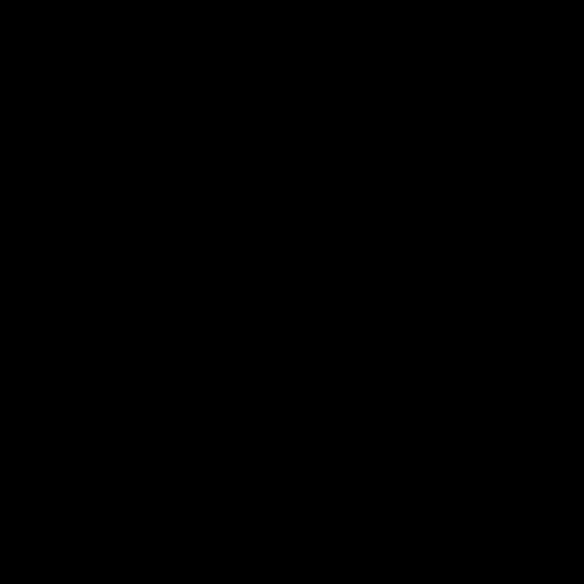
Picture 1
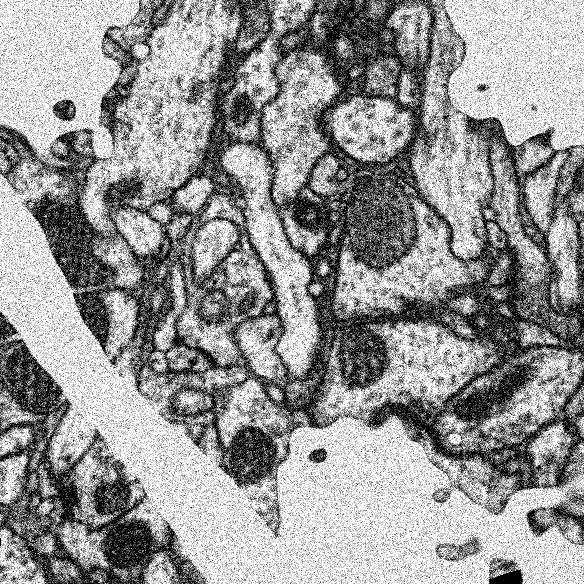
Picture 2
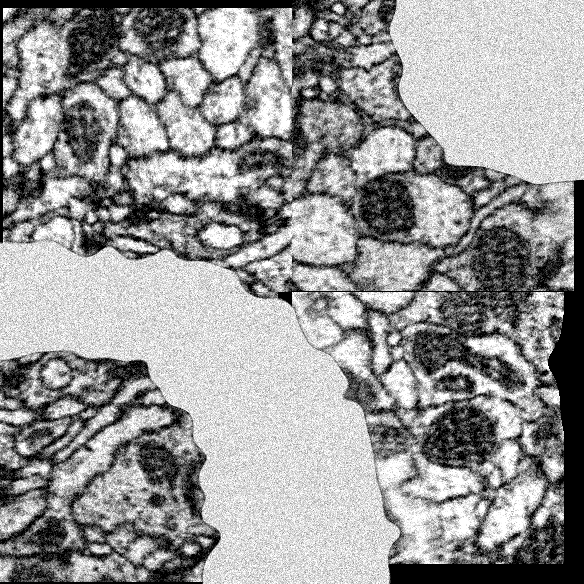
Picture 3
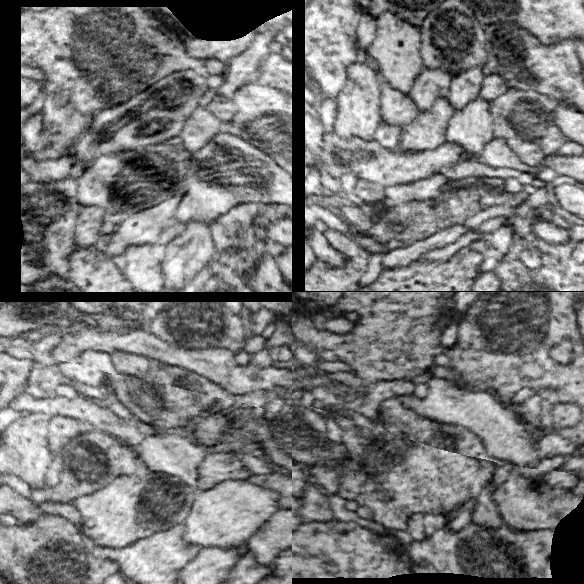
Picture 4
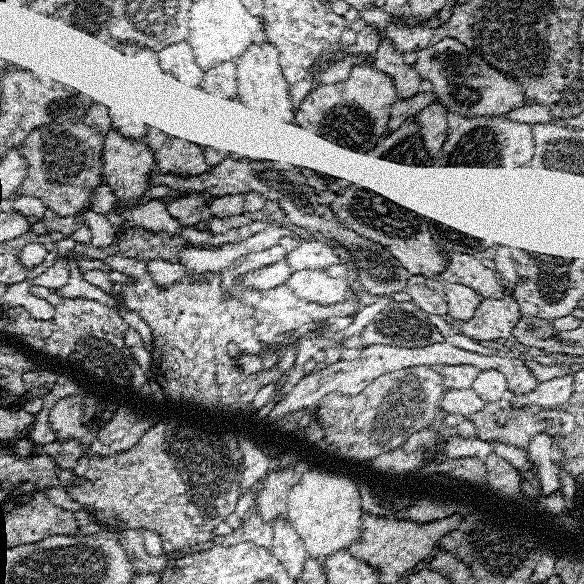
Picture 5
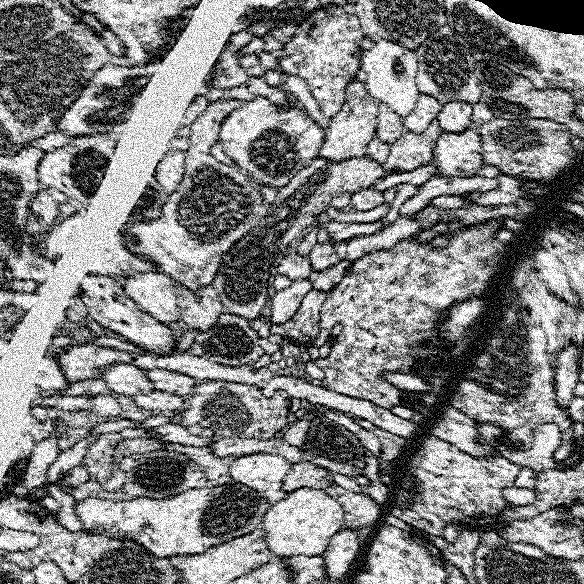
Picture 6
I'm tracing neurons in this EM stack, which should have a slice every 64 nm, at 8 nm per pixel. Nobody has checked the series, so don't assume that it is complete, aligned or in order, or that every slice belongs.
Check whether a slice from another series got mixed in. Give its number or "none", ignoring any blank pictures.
2

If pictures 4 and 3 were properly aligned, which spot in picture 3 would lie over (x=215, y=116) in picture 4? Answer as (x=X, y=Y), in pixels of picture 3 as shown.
(x=389, y=379)

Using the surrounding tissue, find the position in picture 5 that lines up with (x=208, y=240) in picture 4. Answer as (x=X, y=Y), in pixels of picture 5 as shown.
(x=408, y=279)

